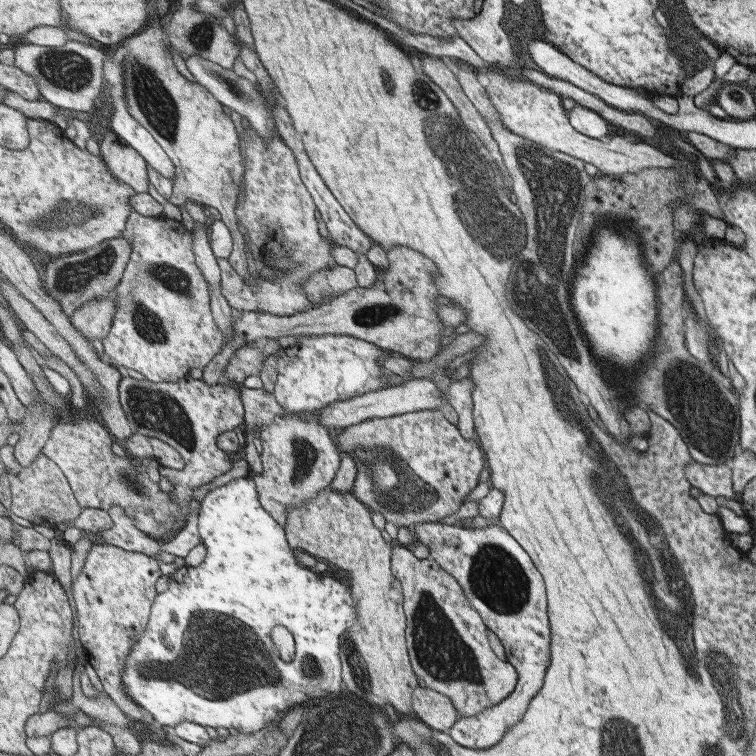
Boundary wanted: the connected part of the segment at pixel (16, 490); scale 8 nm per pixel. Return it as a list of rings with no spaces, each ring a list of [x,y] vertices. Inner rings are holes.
[[[41,454],[30,466],[18,469],[12,475],[13,503],[11,510],[32,523],[53,528],[72,526],[83,513],[83,506],[72,488],[69,479],[59,464],[49,456]]]

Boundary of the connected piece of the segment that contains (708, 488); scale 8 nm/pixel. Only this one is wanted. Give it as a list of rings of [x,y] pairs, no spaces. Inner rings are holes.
[[[693,461],[684,467],[684,474],[690,485],[699,488],[704,494],[714,497],[737,498],[728,462],[725,464],[708,465]]]

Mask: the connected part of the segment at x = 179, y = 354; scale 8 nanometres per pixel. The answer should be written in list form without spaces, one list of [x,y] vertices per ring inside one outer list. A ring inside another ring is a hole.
[[[134,211],[124,233],[133,243],[133,255],[125,277],[117,288],[118,310],[110,337],[103,342],[108,362],[125,371],[132,369],[156,383],[180,383],[194,368],[205,370],[224,351],[226,336],[213,309],[211,282],[198,264],[195,236],[182,221],[161,216],[152,218]]]

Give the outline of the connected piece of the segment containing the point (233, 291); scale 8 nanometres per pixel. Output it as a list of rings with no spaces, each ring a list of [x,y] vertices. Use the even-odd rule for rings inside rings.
[[[255,128],[245,129],[246,174],[244,174],[246,196],[236,206],[239,222],[245,226],[254,244],[262,248],[265,265],[286,272],[283,279],[264,279],[252,276],[252,283],[246,283],[230,265],[228,259],[219,258],[222,268],[222,292],[237,311],[274,313],[275,315],[294,315],[312,306],[306,295],[305,282],[315,272],[336,266],[330,250],[333,244],[322,238],[316,222],[316,204],[305,187],[300,174],[300,165],[295,151],[283,138],[266,141]],[[272,255],[275,262],[267,262]]]

